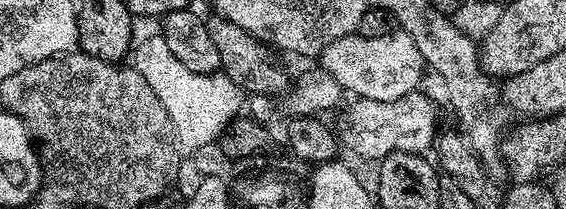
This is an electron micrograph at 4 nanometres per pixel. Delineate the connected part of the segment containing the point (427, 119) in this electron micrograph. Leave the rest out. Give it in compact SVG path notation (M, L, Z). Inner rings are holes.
M425 91L410 92L404 98L396 98L396 102L378 102L376 100L363 100L361 98L353 101L354 105L346 112L342 120L342 132L340 128L340 140L346 144L358 156L366 160L377 162L393 152L416 152L425 153L431 147L435 139L434 127L438 124L438 108L424 94Z

